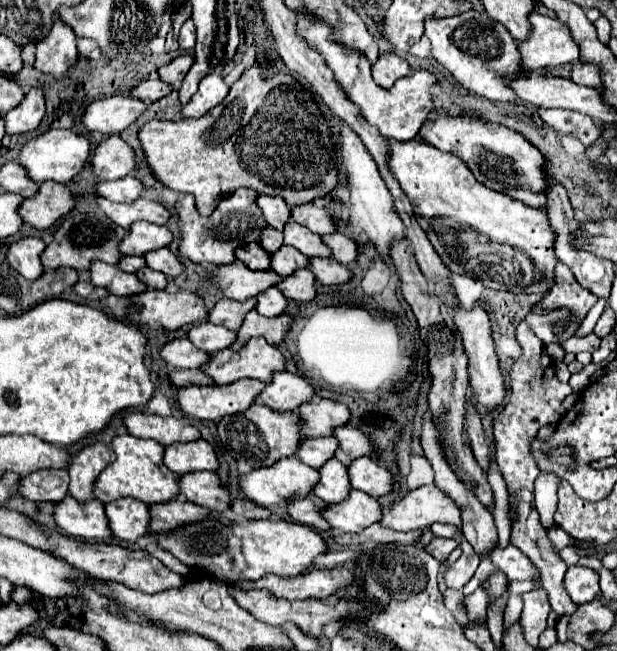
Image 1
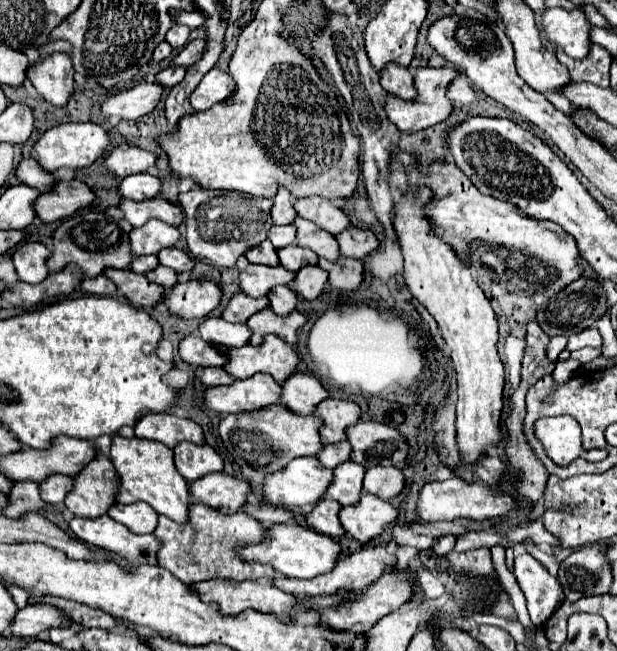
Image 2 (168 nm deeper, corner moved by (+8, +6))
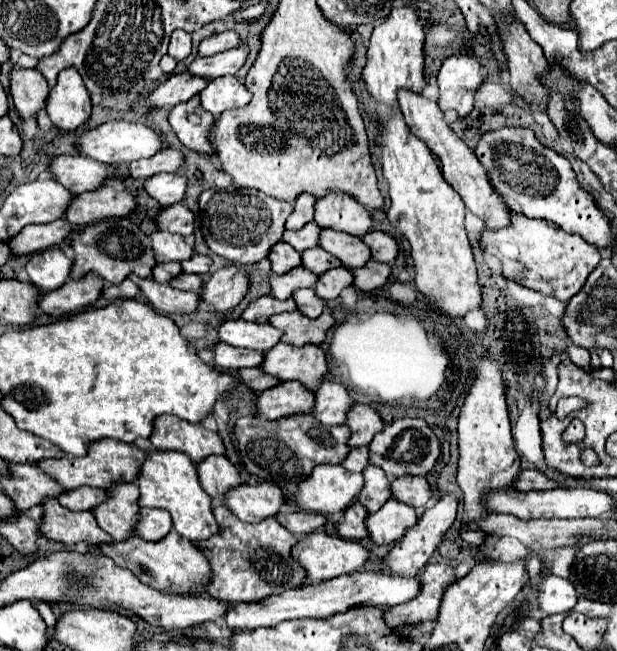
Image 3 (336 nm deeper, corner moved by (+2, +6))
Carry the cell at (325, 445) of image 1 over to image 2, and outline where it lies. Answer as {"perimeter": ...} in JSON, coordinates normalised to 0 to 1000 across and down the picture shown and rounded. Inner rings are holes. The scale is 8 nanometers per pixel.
{"perimeter":[[[562,676],[556,679],[546,679],[546,682],[524,682],[520,694],[514,697],[514,707],[530,716],[530,719],[540,719],[546,716],[549,710],[559,710],[566,707],[566,697],[569,697],[569,682]]]}

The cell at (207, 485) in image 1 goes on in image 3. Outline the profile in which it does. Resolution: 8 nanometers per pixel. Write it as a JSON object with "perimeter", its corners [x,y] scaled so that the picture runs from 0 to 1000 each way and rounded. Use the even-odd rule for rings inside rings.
{"perimeter":[[[423,740],[417,747],[391,743],[384,753],[374,753],[371,762],[365,762],[365,774],[387,799],[413,805],[449,793],[462,774],[462,762],[455,750],[439,740]]]}

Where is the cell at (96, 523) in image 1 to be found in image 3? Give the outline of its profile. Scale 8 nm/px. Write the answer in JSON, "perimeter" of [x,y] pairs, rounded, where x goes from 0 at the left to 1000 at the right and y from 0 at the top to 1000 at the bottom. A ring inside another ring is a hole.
{"perimeter":[[[277,814],[261,833],[235,833],[225,823],[206,826],[203,833],[186,833],[183,839],[170,839],[170,851],[196,873],[212,876],[232,897],[258,906],[258,909],[280,909],[280,912],[306,912],[306,916],[329,916],[335,912],[335,897],[342,894],[342,869],[326,845],[300,833],[284,814]]]}

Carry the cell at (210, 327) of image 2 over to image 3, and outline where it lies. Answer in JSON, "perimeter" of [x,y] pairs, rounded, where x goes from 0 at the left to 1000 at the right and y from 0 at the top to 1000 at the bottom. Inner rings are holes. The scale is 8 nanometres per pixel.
{"perimeter":[[[368,492],[355,504],[355,516],[361,525],[387,535],[407,535],[407,538],[439,538],[459,516],[455,507],[442,504],[439,498],[417,498],[400,492]]]}

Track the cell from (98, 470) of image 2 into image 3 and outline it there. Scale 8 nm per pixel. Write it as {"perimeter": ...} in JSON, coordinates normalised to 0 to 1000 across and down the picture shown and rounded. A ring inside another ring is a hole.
{"perimeter":[[[190,743],[177,750],[177,762],[170,774],[151,783],[160,808],[186,829],[206,829],[219,820],[219,808],[225,802],[225,750],[222,743]]]}

